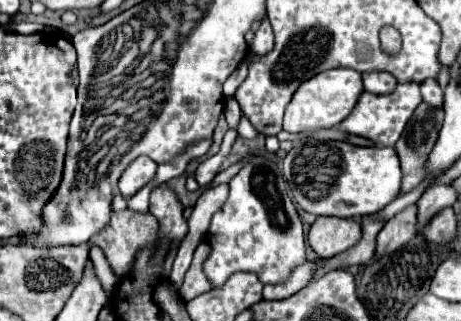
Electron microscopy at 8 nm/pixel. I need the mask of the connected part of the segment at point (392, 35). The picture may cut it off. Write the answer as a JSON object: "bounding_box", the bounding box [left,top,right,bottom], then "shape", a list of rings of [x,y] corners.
{"bounding_box":[379,27,399,55],"shape":[[[383,27],[379,33],[379,39],[381,39],[381,49],[385,49],[385,53],[389,53],[389,55],[397,53],[399,33],[395,27]]]}

